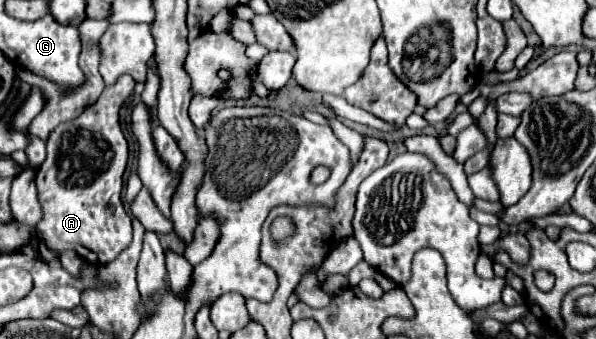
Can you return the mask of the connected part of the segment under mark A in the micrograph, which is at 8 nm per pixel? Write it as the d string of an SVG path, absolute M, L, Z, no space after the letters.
M120 76L118 84L106 86L88 110L74 120L58 124L46 140L48 156L36 170L42 220L34 230L54 252L74 250L86 262L104 264L112 262L130 244L130 216L120 200L128 142L118 124L118 110L132 94L132 88L134 78Z

